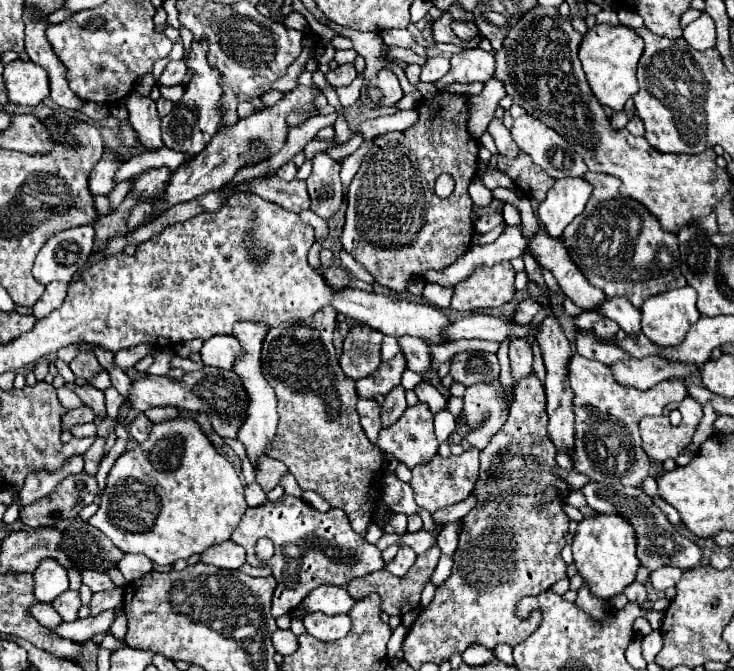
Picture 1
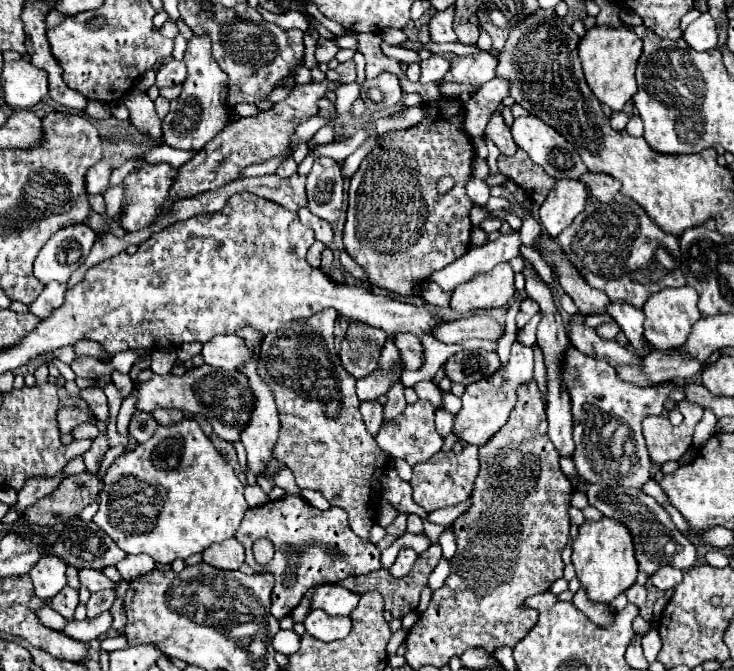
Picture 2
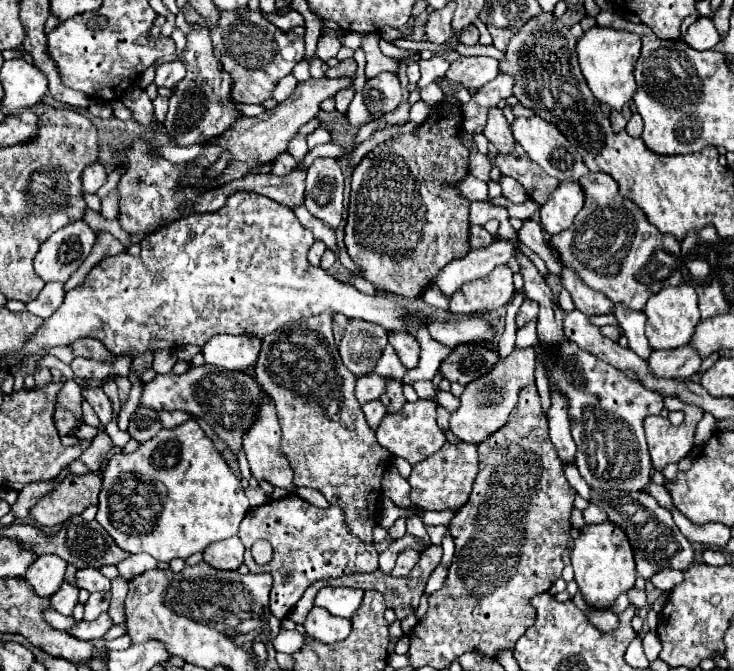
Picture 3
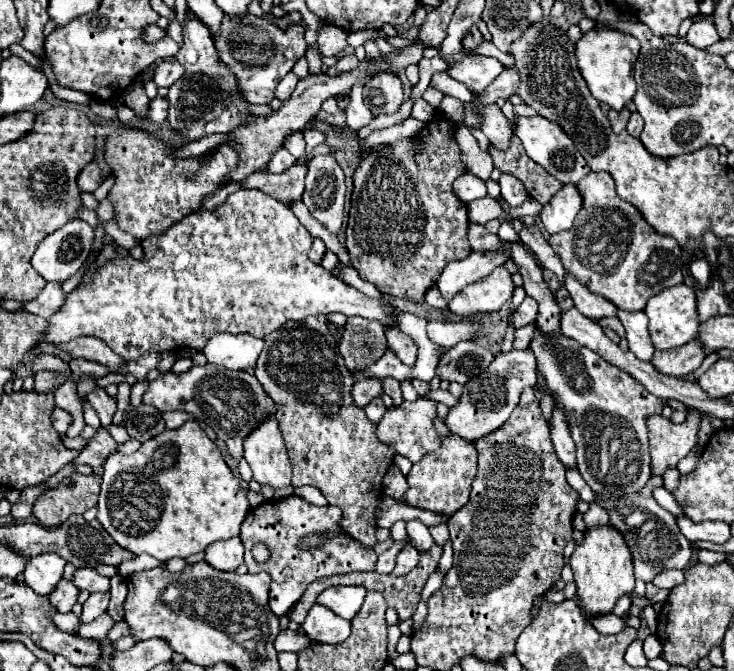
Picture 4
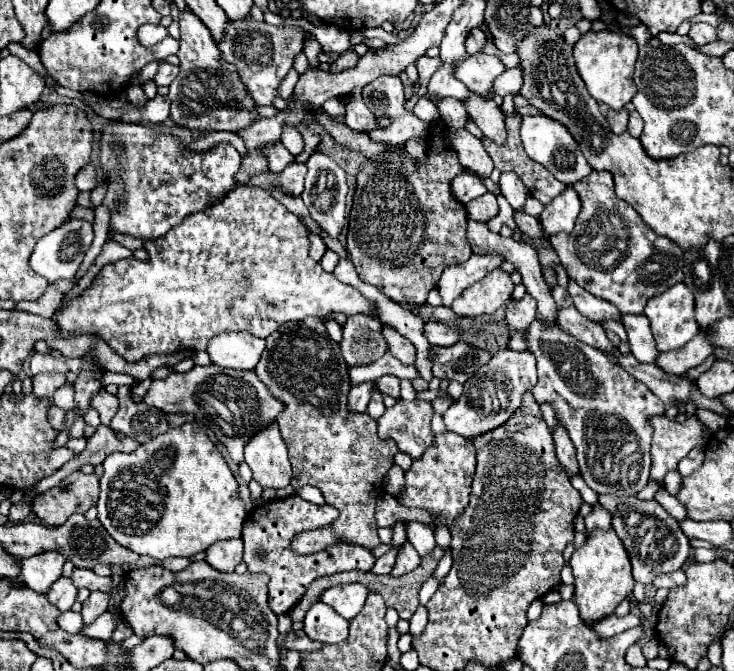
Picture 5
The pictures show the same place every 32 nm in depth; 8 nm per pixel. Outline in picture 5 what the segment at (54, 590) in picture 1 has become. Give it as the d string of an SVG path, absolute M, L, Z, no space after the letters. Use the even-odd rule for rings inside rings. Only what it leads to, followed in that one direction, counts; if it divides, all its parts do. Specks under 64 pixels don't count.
M42 552L30 558L22 558L20 574L28 588L44 594L48 592L52 582L60 578L62 564L64 564L64 556L60 556L58 552Z

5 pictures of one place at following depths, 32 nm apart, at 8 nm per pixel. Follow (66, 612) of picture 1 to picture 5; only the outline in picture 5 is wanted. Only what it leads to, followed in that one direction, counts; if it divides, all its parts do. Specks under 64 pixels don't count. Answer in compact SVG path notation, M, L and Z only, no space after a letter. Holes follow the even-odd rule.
M60 576L60 580L56 580L56 584L52 584L52 588L48 590L48 600L60 610L60 612L66 612L72 608L72 604L76 602L76 586L72 584L70 578L64 578Z

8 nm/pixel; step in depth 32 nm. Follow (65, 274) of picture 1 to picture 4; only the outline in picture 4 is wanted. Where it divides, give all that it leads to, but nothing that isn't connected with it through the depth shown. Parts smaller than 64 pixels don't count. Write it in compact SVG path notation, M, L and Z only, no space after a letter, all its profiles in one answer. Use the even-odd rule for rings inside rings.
M72 220L72 222L64 224L64 228L58 228L56 232L52 232L44 240L40 240L40 244L36 246L36 252L32 256L32 266L44 280L64 282L80 270L80 266L84 264L84 260L92 248L92 240L94 240L92 226L84 220Z

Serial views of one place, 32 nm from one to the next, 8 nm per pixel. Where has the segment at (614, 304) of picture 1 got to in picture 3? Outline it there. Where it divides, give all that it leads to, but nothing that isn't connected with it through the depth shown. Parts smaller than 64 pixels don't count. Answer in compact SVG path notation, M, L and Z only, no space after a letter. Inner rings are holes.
M614 306L614 316L618 318L620 326L624 328L624 334L630 342L630 350L634 350L642 360L648 360L648 354L652 354L652 346L646 338L646 316L644 312L628 310L624 306Z

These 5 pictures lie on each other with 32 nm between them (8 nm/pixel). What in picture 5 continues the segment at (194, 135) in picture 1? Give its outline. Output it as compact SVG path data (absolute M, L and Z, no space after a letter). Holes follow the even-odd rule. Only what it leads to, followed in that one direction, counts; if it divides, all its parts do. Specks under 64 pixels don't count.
M184 8L178 14L178 24L180 24L180 74L176 80L170 84L170 94L168 98L172 100L170 108L170 118L188 128L198 128L198 130L230 130L238 132L240 128L246 128L260 120L258 106L248 96L248 88L244 88L244 82L240 80L240 74L232 64L222 60L220 48L212 40L212 34L208 28L198 20L194 12L188 12Z

